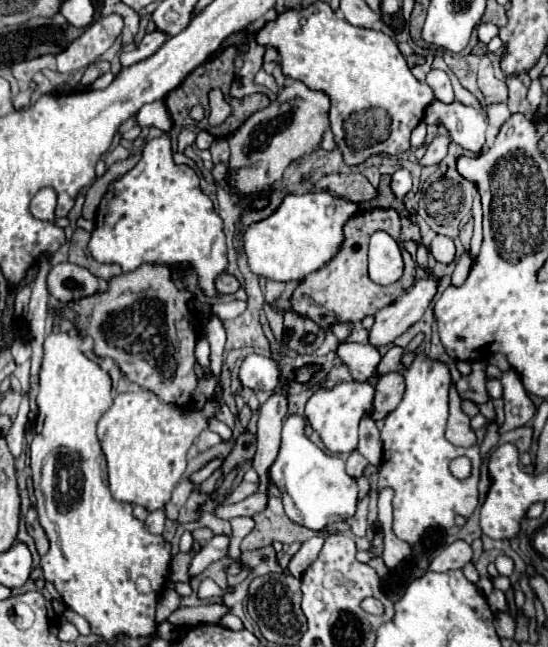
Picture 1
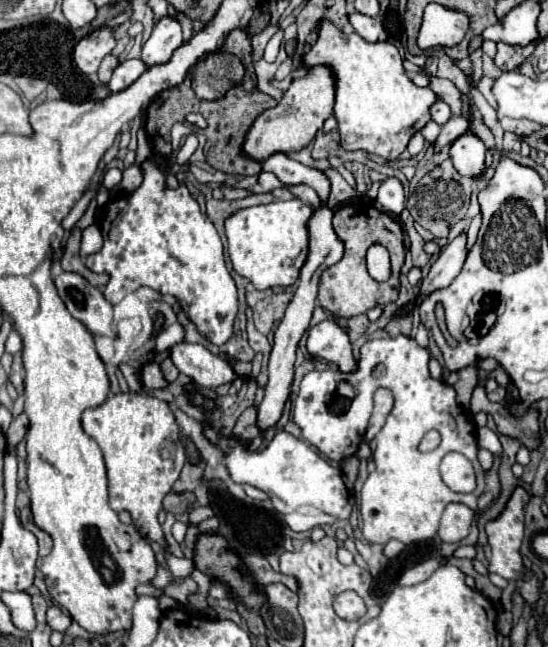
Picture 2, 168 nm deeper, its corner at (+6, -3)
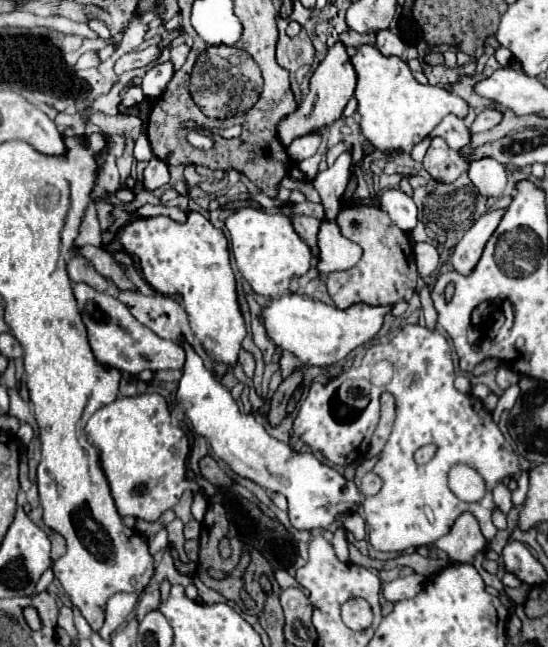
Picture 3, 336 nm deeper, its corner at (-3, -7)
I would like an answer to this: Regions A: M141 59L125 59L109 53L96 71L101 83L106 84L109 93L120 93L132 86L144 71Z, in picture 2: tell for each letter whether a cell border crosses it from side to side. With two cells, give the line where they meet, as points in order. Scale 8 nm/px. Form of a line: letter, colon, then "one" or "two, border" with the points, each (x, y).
A: two, border (122, 59), (112, 70), (106, 85)

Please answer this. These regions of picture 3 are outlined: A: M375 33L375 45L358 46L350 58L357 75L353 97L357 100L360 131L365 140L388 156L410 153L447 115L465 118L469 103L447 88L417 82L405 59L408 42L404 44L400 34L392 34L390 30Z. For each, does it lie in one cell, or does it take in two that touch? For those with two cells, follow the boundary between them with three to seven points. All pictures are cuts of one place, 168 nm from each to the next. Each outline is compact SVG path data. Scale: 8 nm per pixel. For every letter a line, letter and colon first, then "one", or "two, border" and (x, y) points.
A: two, border (375, 44), (375, 47), (385, 55), (397, 55), (404, 58)

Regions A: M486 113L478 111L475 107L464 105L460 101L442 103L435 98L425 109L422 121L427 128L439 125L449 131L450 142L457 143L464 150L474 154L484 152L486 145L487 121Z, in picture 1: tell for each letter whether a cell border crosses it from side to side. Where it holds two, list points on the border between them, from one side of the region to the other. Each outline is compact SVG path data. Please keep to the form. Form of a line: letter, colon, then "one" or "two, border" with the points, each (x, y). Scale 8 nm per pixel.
A: one

